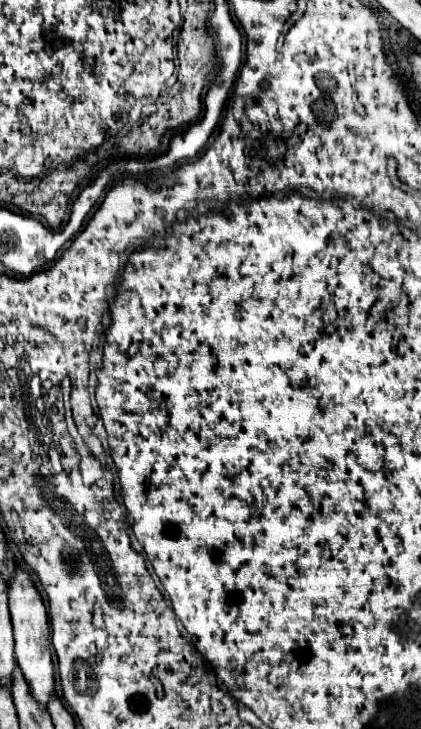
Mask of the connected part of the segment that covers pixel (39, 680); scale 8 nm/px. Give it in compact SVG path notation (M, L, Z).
M16 569L16 577L12 577L12 585L8 585L8 603L10 603L10 617L14 627L14 641L16 641L16 663L22 669L34 697L42 705L48 705L50 695L54 693L54 667L52 667L50 641L48 641L50 631L48 631L46 607L34 581L22 569Z

